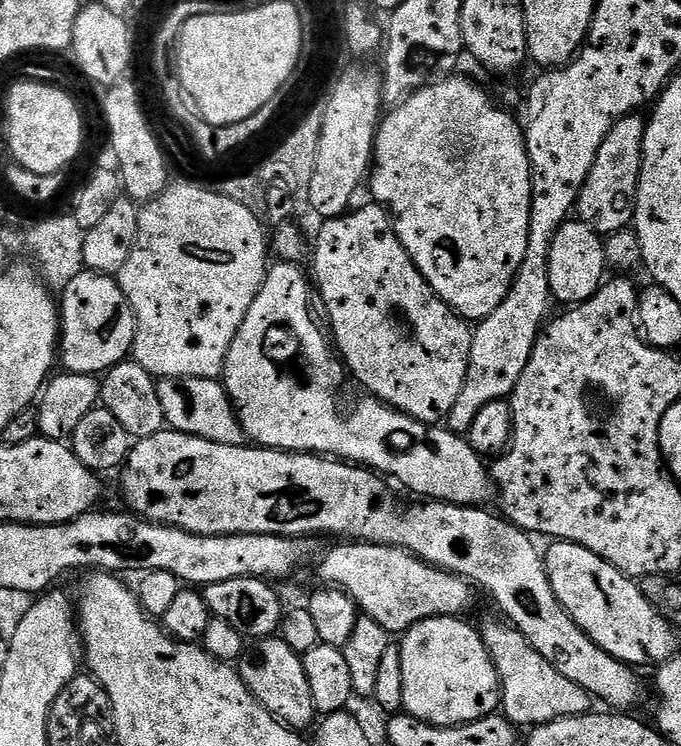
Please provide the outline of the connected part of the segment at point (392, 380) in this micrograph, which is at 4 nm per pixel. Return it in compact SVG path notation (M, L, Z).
M375 202L358 208L323 221L316 236L316 249L310 252L314 288L318 300L328 311L327 327L331 339L351 379L353 376L367 395L375 396L383 404L397 408L418 422L439 425L447 421L450 406L454 406L458 393L462 391L462 382L466 382L473 325L455 312L426 282L397 238L387 208Z

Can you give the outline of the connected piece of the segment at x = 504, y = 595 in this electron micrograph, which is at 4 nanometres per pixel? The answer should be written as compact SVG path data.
M171 430L145 440L136 440L131 445L123 472L124 481L120 488L133 508L129 509L150 524L167 524L169 528L181 528L199 536L262 534L316 538L319 532L325 532L328 536L340 536L336 538L347 538L352 542L403 548L435 568L455 572L473 585L481 584L492 595L493 602L504 611L503 619L518 629L526 642L530 642L530 646L534 646L534 650L538 650L538 654L542 654L542 658L546 658L546 662L550 662L562 678L570 678L570 682L582 686L589 696L604 700L612 710L632 710L640 700L640 680L632 673L635 671L606 654L606 650L596 645L558 602L544 568L541 549L532 545L533 537L495 511L483 512L485 509L480 506L439 502L424 502L420 503L424 505L412 504L403 508L396 504L390 493L384 492L385 481L363 466L325 458L320 454L282 452L279 448L226 446Z

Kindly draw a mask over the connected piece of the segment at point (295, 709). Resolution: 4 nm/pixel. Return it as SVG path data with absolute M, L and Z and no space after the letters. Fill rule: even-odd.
M260 638L253 644L256 644L253 648L252 645L245 647L238 661L238 671L244 684L257 702L281 724L293 730L311 729L318 713L314 698L310 698L310 682L306 682L301 653L290 650L290 646L286 646L286 642L279 638Z

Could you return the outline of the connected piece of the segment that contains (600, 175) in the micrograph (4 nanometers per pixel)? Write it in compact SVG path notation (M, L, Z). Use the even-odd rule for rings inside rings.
M640 114L624 116L610 126L606 142L598 146L598 158L590 166L590 174L576 200L575 215L586 226L601 234L623 232L635 221L636 195L640 185L640 171L644 157L645 117Z

